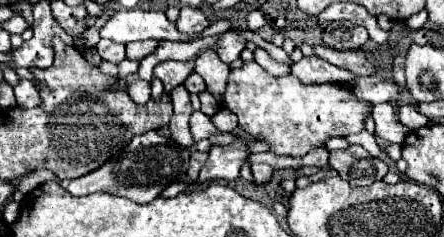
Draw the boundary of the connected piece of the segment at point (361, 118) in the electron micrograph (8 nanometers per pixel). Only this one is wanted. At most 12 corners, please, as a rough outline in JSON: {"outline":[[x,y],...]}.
{"outline":[[257,62],[223,106],[271,152],[305,156],[365,128],[373,104]]}

